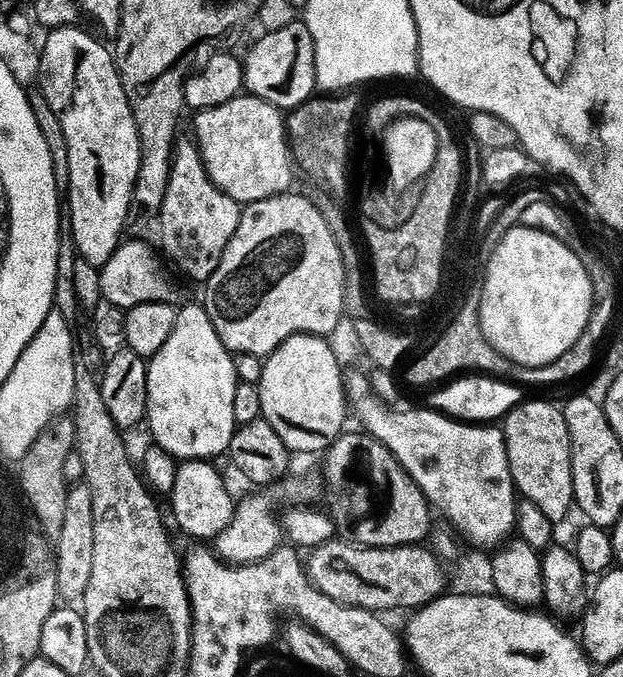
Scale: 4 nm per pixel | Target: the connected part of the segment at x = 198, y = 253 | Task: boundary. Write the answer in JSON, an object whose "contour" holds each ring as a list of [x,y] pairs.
{"contour":[[[181,139],[174,149],[172,173],[162,202],[158,229],[163,255],[176,263],[176,268],[192,280],[211,281],[238,230],[242,205],[230,198],[208,176],[200,149],[191,139]]]}

